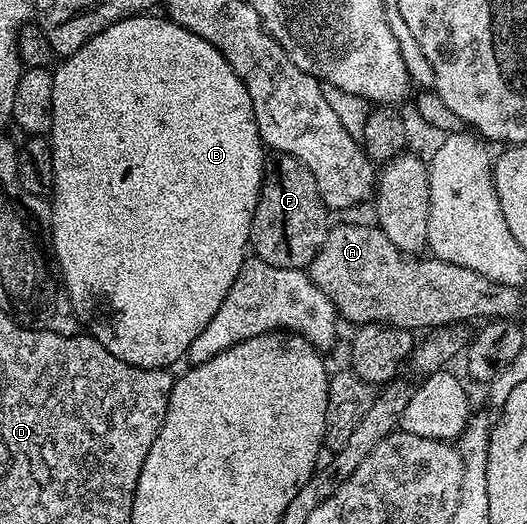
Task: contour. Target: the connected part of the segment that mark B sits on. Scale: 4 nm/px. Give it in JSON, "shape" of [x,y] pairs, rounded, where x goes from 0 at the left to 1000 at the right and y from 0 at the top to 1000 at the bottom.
{"shape":[[[254,31],[249,34],[228,34],[224,42],[213,42],[195,61],[188,61],[157,92],[150,92],[142,101],[114,113],[116,128],[99,135],[101,145],[101,244],[97,250],[97,277],[101,281],[101,366],[97,372],[97,452],[101,456],[101,485],[108,500],[116,506],[116,536],[123,542],[123,553],[131,561],[131,571],[139,582],[139,592],[146,599],[148,616],[180,647],[211,679],[233,687],[250,698],[262,698],[273,706],[302,706],[326,700],[326,691],[336,691],[342,683],[349,685],[362,664],[362,649],[400,618],[400,603],[416,595],[416,580],[438,557],[438,542],[446,527],[454,527],[454,511],[461,511],[469,490],[469,479],[474,475],[472,445],[480,426],[480,406],[488,395],[488,376],[495,372],[495,342],[501,334],[507,315],[507,286],[491,260],[491,244],[484,229],[484,214],[476,198],[476,183],[454,153],[454,145],[438,130],[438,122],[421,107],[417,95],[410,95],[385,69],[370,69],[355,53],[321,40],[319,32],[283,34],[290,31]]]}

